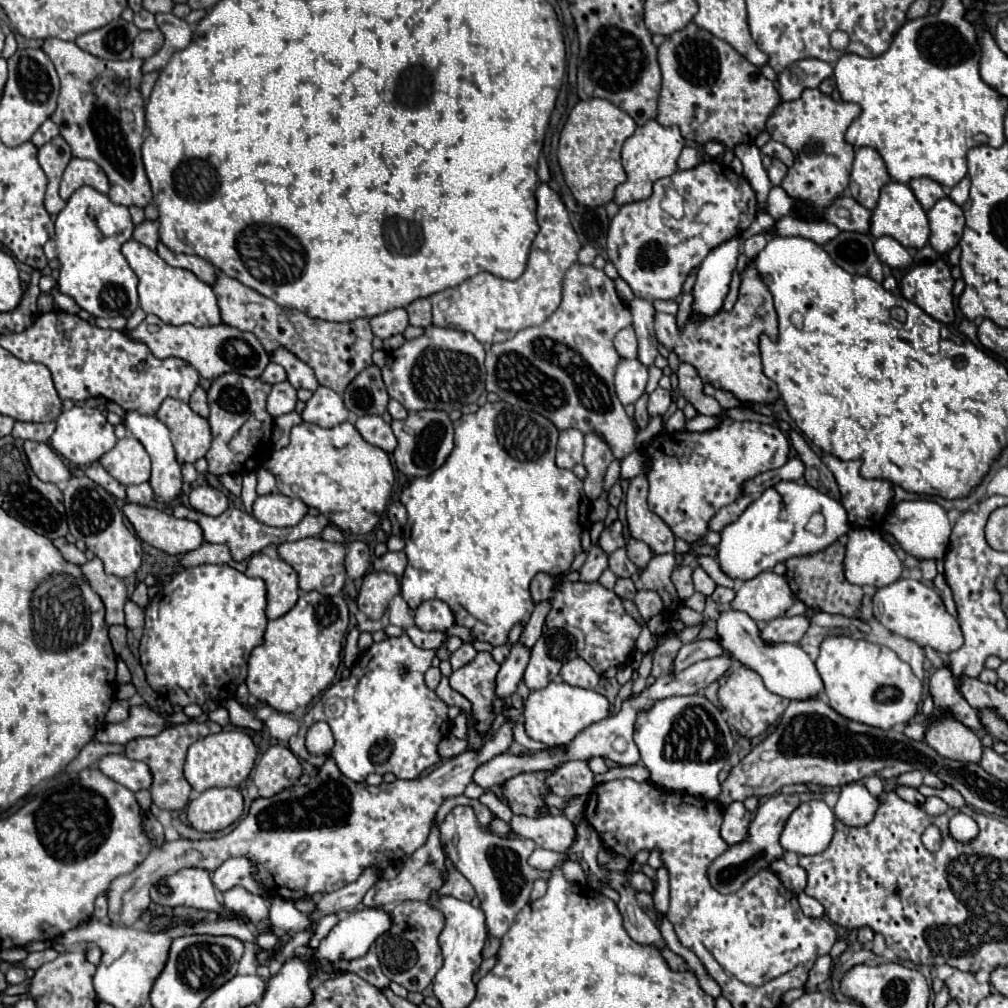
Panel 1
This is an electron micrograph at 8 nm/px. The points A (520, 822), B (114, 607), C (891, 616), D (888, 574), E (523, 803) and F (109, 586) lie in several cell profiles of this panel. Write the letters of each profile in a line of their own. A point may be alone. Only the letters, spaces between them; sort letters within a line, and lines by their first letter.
A
B F
C
D
E

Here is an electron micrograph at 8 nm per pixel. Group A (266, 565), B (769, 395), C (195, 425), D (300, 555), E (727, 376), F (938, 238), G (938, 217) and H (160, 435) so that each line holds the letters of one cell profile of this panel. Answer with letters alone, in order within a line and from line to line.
A
B E
C
D
F G
H

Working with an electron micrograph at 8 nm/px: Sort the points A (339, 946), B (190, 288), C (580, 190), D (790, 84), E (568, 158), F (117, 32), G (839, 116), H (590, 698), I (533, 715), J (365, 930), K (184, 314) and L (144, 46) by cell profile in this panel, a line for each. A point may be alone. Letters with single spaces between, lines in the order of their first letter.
A J
B K
C E
D
F
G
H I
L

